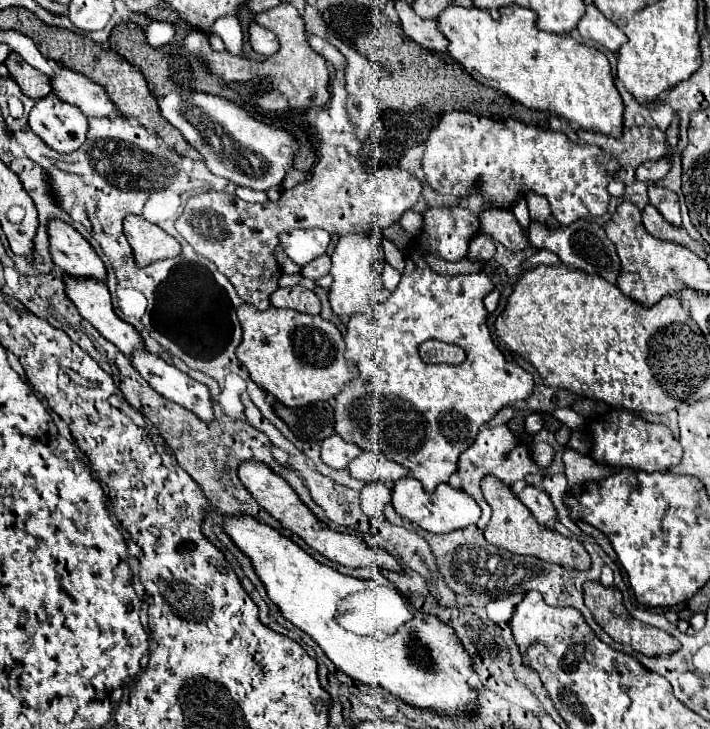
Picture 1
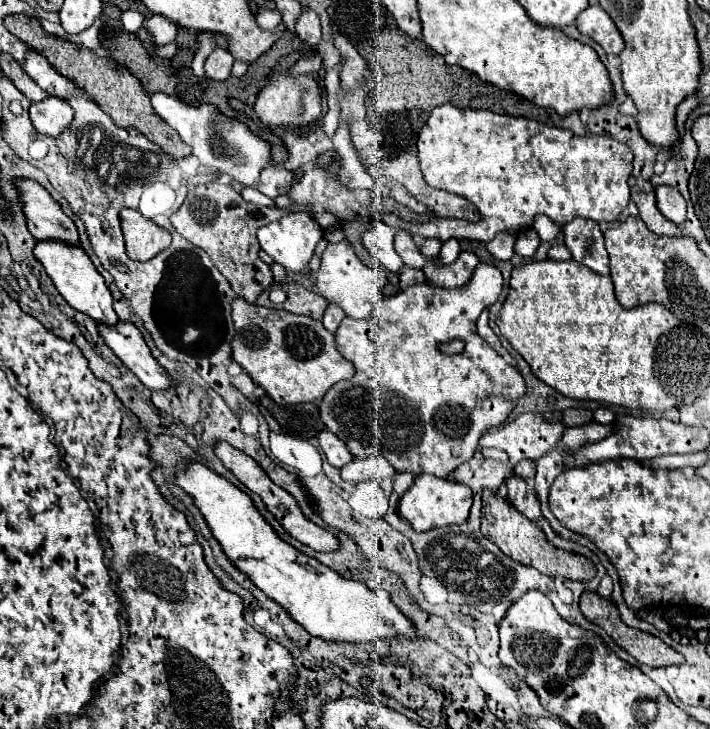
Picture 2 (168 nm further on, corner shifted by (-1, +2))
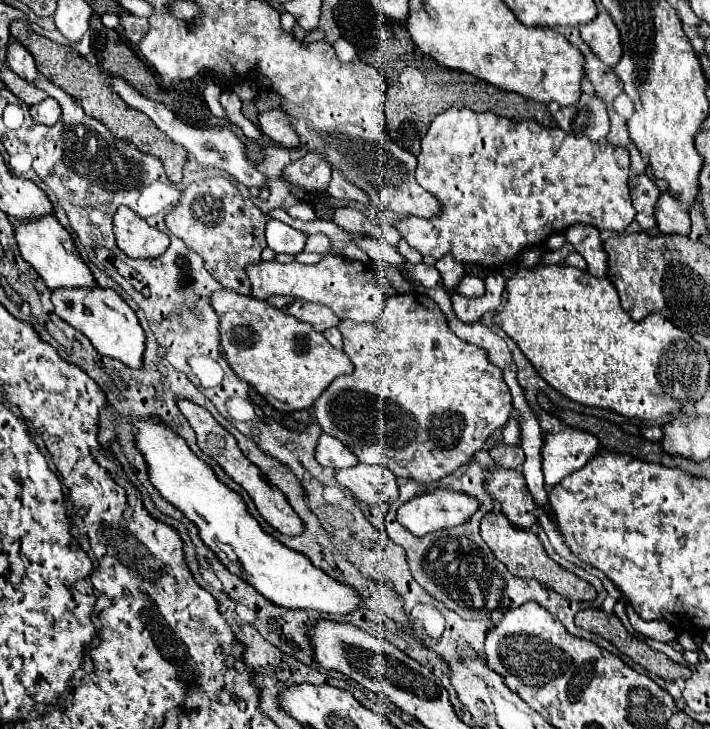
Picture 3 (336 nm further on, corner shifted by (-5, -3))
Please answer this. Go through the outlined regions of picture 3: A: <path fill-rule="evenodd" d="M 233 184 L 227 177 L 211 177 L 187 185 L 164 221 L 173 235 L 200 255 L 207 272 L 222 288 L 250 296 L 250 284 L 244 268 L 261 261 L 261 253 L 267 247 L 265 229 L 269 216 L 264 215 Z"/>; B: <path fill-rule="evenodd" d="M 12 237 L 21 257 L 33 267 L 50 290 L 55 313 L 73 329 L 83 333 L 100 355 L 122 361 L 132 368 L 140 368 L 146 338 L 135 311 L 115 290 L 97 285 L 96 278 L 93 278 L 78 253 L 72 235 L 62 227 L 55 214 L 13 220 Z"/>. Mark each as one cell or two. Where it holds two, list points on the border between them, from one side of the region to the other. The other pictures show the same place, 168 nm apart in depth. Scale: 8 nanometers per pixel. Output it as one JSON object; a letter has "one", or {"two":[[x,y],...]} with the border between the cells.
{"A":"one","B":{"two":[[97,285],[88,287],[56,287],[50,290]]}}

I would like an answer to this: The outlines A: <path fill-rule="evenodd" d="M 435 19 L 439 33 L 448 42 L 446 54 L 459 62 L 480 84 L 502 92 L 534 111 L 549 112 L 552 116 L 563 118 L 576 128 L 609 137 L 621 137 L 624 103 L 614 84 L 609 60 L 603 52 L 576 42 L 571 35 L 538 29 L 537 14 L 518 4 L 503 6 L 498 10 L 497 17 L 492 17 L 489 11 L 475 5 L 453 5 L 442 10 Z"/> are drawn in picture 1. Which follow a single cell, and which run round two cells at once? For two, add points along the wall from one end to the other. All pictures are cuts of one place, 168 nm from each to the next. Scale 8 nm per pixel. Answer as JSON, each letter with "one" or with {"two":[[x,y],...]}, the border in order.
{"A":"one"}

